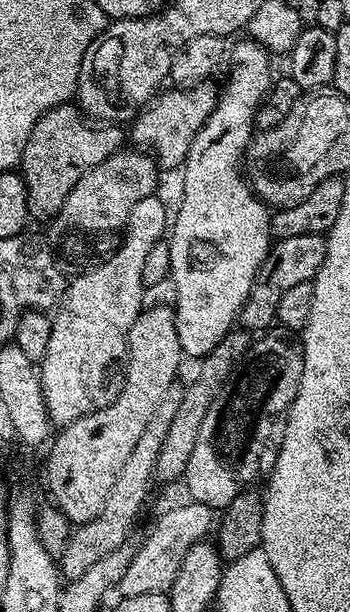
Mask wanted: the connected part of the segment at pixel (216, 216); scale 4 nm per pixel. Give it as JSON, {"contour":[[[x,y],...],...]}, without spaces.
{"contour":[[[244,38],[239,45],[229,52],[231,73],[228,74],[227,85],[222,85],[219,101],[215,109],[187,151],[187,159],[181,165],[183,172],[183,201],[179,204],[179,213],[174,213],[173,223],[169,228],[171,246],[171,274],[169,284],[175,287],[175,325],[177,326],[177,342],[180,353],[184,357],[202,358],[213,350],[225,333],[232,331],[245,298],[249,298],[249,290],[253,286],[253,278],[265,258],[268,248],[273,243],[271,221],[268,205],[264,204],[251,191],[250,183],[239,173],[239,163],[244,163],[245,149],[253,139],[255,128],[255,111],[263,96],[273,83],[271,64],[267,61],[269,52],[261,44],[251,38]]]}

